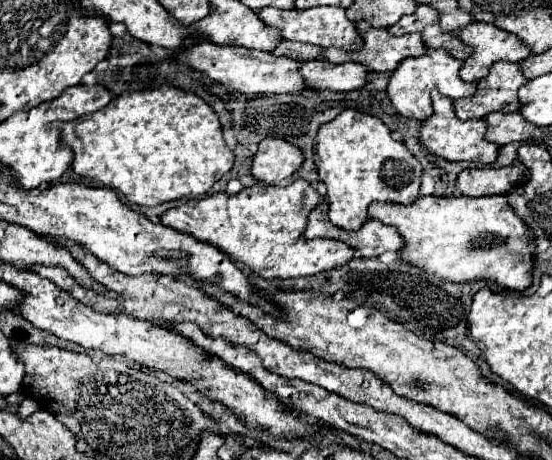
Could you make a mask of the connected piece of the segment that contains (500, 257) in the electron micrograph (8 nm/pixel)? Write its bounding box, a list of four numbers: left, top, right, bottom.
[370,195,534,293]

